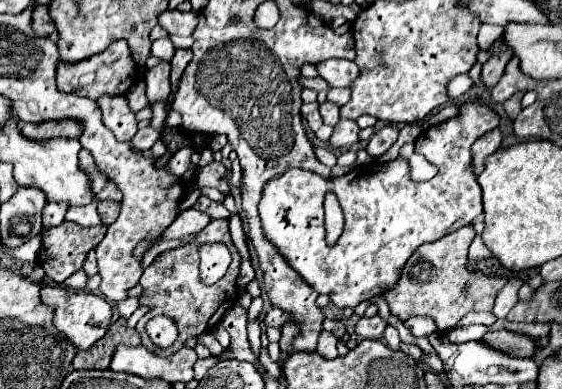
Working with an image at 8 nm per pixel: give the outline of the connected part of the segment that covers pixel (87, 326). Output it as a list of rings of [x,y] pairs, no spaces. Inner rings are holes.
[[[45,285],[41,287],[41,301],[43,305],[47,305],[49,309],[53,309],[53,321],[55,327],[77,347],[77,349],[89,349],[95,341],[99,341],[105,331],[111,325],[111,305],[93,295],[93,293],[85,293],[85,291],[69,291],[65,287],[51,287]]]

